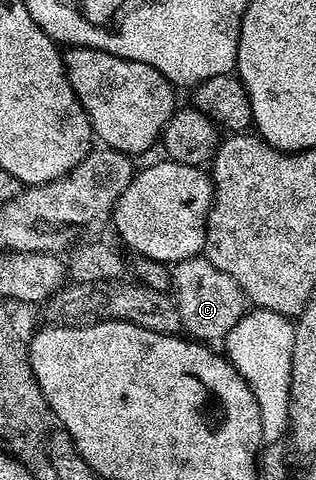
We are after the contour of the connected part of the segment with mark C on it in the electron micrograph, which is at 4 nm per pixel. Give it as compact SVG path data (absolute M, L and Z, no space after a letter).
M203 255L188 257L186 261L178 261L171 269L171 296L173 302L177 304L179 319L181 320L184 332L190 338L196 339L202 343L221 343L225 336L239 323L239 319L245 316L247 312L247 298L244 291L231 279L231 275L223 275L219 267L215 267Z

